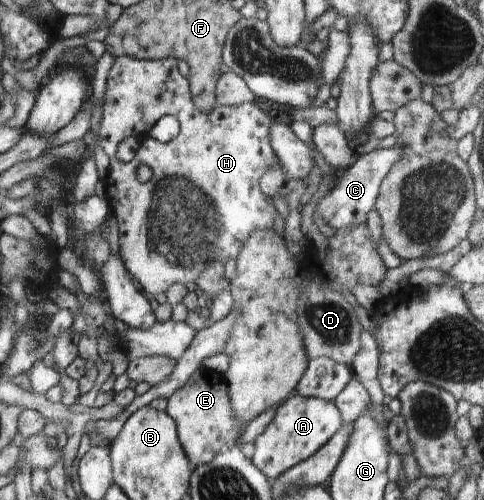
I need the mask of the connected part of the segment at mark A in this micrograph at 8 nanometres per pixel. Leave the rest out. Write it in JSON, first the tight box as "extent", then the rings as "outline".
{"extent":[251,393,343,482],"outline":[[[294,393],[278,405],[274,419],[254,441],[255,449],[251,460],[272,482],[323,447],[341,425],[343,419],[333,402],[321,398],[306,398]]]}

